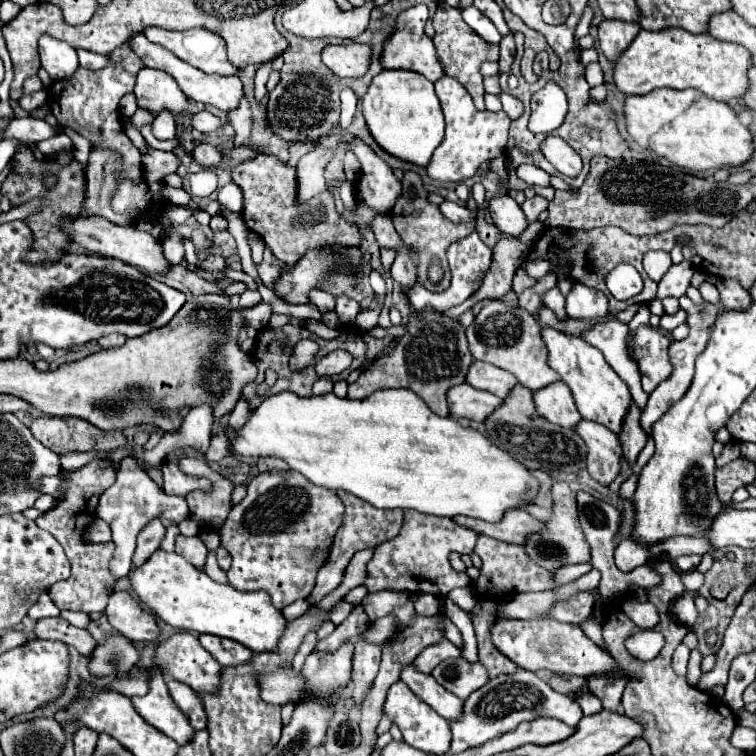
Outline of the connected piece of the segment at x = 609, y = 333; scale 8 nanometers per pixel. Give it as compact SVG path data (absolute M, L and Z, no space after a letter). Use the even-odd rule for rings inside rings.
M609 318L601 324L591 326L591 330L581 334L581 338L603 352L613 370L627 382L631 396L639 408L645 407L648 395L642 389L639 368L627 358L627 332L627 324L617 322L617 318Z

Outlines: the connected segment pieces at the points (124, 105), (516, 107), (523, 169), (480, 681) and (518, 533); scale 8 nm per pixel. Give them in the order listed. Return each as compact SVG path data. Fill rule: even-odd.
M134 93L124 95L119 102L121 113L127 117L131 117L138 109Z
M503 92L499 98L501 98L501 104L503 104L503 112L505 112L511 120L515 120L517 116L521 116L523 104L521 104L517 98L513 98L513 96L505 94L505 92Z
M525 164L525 166L517 166L517 170L513 170L513 172L517 172L517 176L519 176L523 182L531 184L531 186L535 186L535 184L539 184L539 186L549 186L549 176L547 176L547 172L541 170L541 168L537 168L537 166Z
M463 656L449 658L431 672L435 680L459 698L467 698L473 690L481 688L489 680L489 672L479 662L467 662Z
M509 510L509 514L505 514L505 518L501 518L501 522L481 522L477 518L467 518L467 516L457 516L457 518L453 518L453 522L457 522L459 526L465 526L465 528L471 528L477 534L485 534L495 540L515 542L515 544L523 544L525 536L529 532L543 528L543 524L539 520L535 520L531 514L527 514L523 510Z

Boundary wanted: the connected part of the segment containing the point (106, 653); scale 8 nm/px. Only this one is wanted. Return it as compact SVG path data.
M109 636L107 640L99 642L99 646L93 650L89 670L95 676L107 676L109 672L127 672L135 666L139 660L137 650L133 648L131 640L123 636Z

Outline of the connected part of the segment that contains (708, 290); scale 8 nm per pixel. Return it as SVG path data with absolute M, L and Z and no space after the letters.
M703 282L699 292L703 294L703 298L707 298L707 302L721 306L721 298L719 298L719 294L717 294L717 290L715 290L715 286L711 282Z

